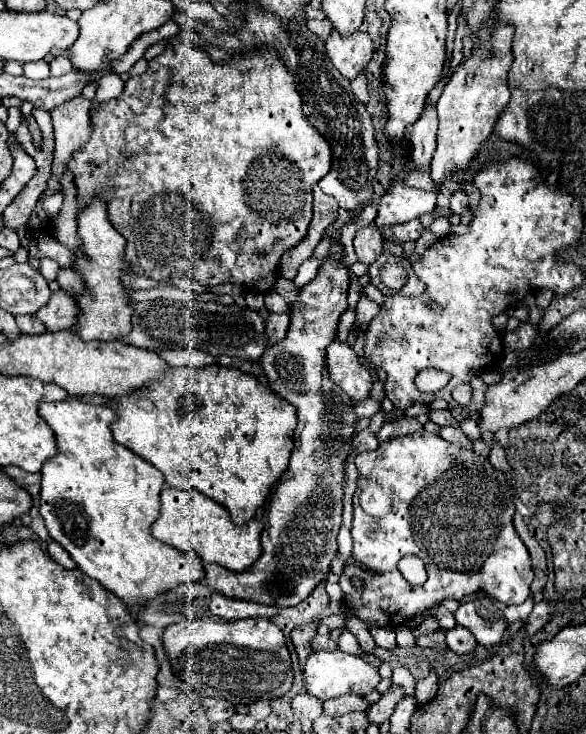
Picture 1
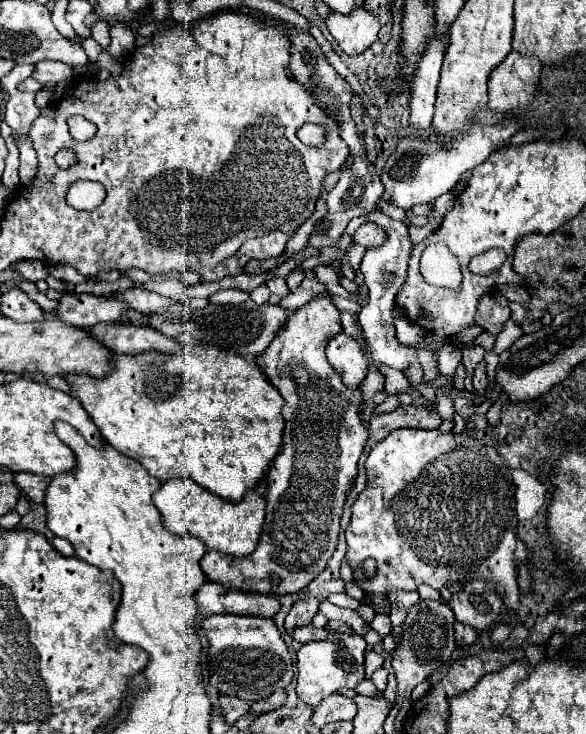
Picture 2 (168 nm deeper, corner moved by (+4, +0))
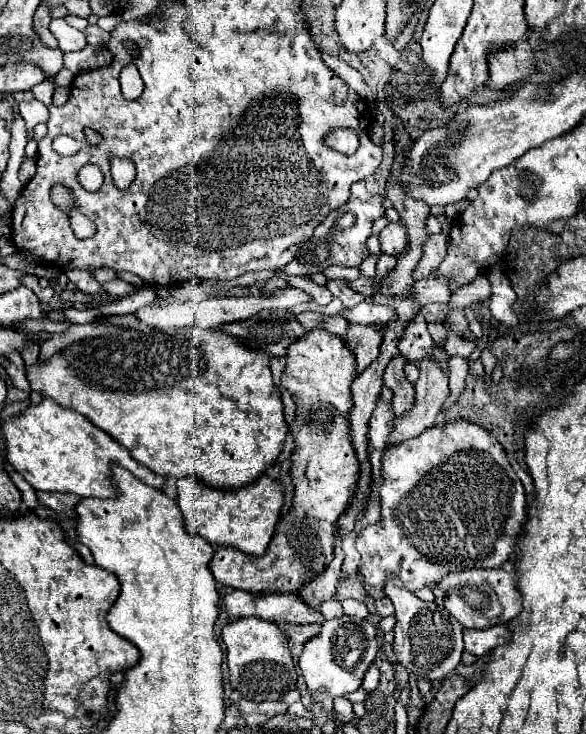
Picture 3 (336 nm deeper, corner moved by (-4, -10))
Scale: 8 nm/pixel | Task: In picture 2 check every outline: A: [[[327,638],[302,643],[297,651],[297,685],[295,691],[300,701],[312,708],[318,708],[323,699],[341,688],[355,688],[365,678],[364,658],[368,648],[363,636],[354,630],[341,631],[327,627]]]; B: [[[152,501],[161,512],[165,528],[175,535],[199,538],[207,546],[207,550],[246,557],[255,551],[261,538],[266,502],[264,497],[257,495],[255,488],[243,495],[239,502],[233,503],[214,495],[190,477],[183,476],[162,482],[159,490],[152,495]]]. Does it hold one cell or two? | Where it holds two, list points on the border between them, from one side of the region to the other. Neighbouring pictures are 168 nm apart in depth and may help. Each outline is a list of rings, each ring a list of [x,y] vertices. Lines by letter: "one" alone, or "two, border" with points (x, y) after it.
A: one
B: one

